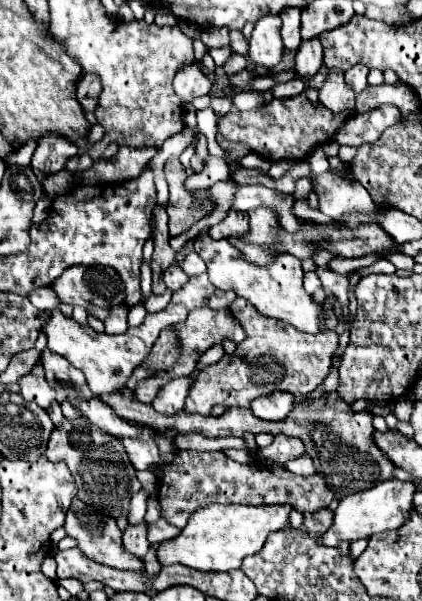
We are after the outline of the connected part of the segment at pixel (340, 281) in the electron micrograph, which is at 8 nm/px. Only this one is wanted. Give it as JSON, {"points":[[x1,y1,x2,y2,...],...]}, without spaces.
{"points":[[320,245,319,254,315,254,315,256,319,256,315,272,317,272,319,280,323,282,323,288,327,288,331,294,335,294,341,306,349,306,349,278,351,278,351,274,345,274,345,276,335,274,329,268,329,262,333,260,333,256]]}

